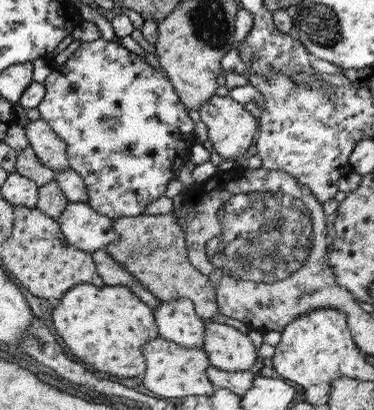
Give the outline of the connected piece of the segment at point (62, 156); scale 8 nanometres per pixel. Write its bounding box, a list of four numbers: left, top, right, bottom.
[24,118,70,172]

